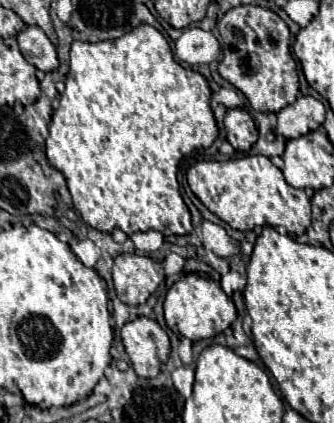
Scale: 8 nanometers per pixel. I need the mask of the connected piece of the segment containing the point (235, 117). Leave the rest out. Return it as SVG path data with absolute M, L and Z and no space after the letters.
M229 109L225 115L225 129L227 129L227 141L237 151L251 151L251 147L257 143L257 127L253 123L253 117L247 109Z

